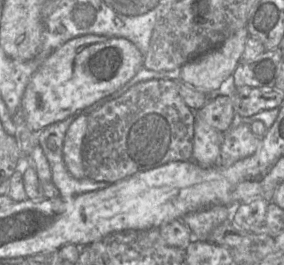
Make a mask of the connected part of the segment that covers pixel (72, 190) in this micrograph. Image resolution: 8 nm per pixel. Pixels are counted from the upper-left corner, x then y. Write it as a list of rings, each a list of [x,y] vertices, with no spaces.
[[[39,133],[39,146],[45,155],[51,170],[52,182],[59,191],[61,200],[67,200],[79,194],[104,189],[110,185],[106,182],[96,182],[88,179],[75,179],[68,172],[62,156],[62,147],[56,147],[52,151],[42,148],[42,135]]]

